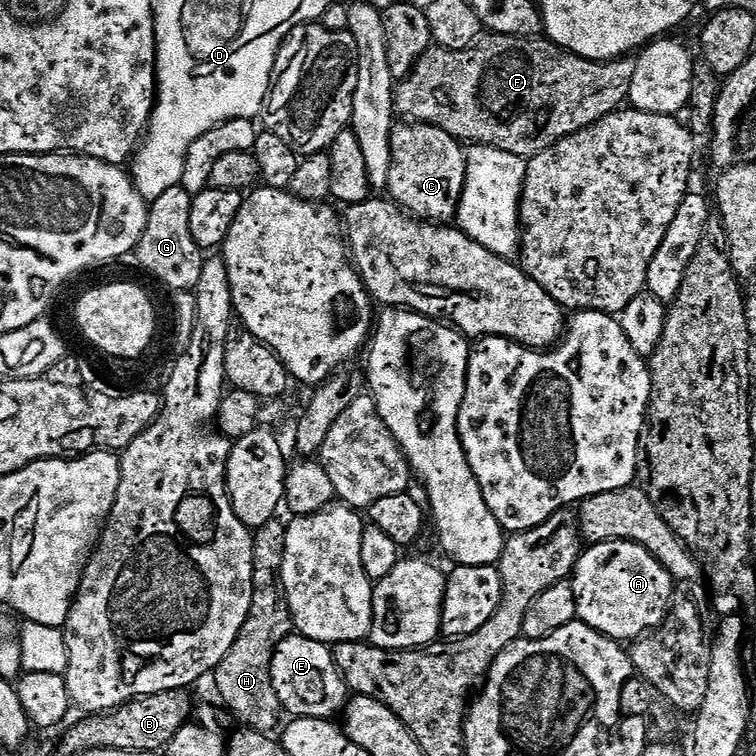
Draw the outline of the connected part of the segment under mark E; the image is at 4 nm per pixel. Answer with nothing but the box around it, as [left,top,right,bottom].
[270,634,350,720]

